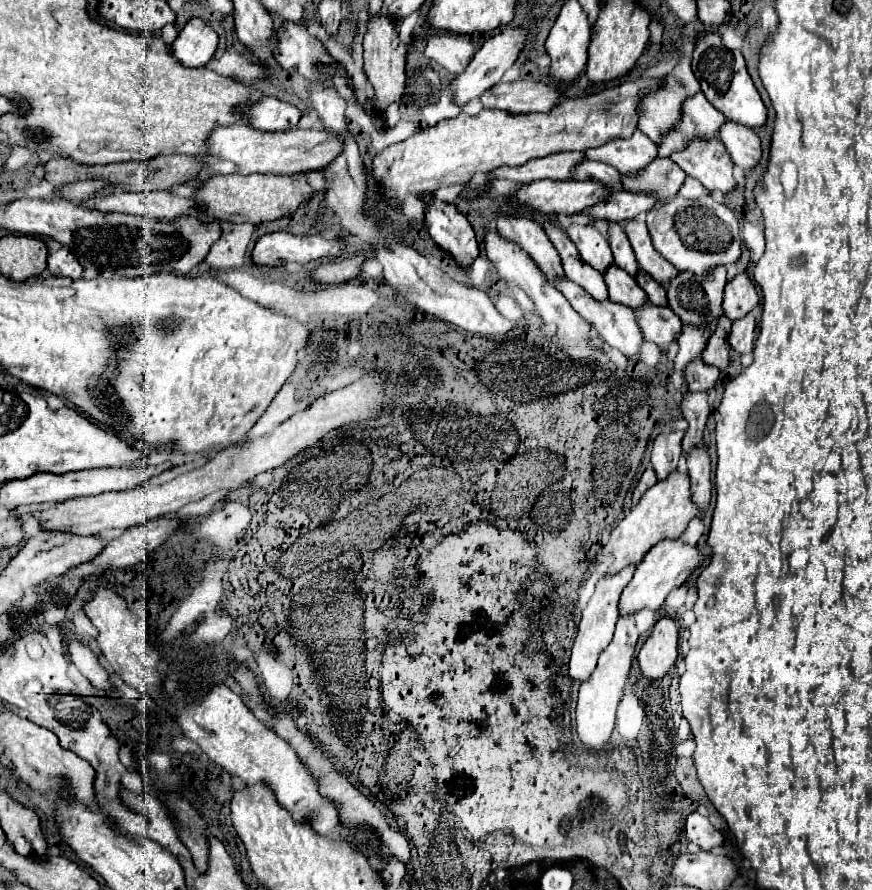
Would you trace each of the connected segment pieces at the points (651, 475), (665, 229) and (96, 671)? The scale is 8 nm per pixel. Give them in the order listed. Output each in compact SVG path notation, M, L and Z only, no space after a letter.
M649 466L645 472L643 472L643 476L641 476L641 480L639 480L639 484L637 484L637 488L635 488L635 492L633 492L633 502L637 504L639 500L641 500L641 496L653 486L657 482L657 476L655 476L655 470Z
M675 196L669 202L663 202L655 210L647 212L647 228L655 250L663 254L663 258L669 260L681 272L695 272L701 276L703 272L711 272L711 268L733 264L741 256L741 234L737 230L739 222L725 204L715 202L711 196L703 196L701 200L687 200L687 198Z
M73 640L67 644L67 650L69 650L69 660L77 666L77 670L95 686L95 688L101 688L101 690L109 690L111 684L109 684L109 676L105 672L105 668L99 664L97 656L93 654L93 650L85 648L81 642Z

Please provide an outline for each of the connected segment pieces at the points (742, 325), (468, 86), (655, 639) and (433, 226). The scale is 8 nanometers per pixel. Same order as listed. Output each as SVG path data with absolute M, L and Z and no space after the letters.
M749 312L743 316L743 320L735 320L731 334L729 334L729 344L737 352L753 352L755 346L755 316Z
M515 28L515 30L505 30L505 32L501 32L501 34L493 36L493 38L489 38L489 40L483 44L483 48L473 56L473 60L469 62L469 66L465 68L465 72L459 74L459 76L455 76L455 78L451 80L449 88L451 88L453 102L455 102L459 108L463 108L469 100L479 98L485 90L489 90L491 86L495 86L495 84L501 80L501 76L503 76L503 74L513 66L513 62L517 60L517 54L519 54L523 42L525 42L525 30L519 30L519 28Z
M663 616L639 650L639 668L645 678L663 678L677 660L677 624Z
M425 198L425 212L431 238L455 260L457 266L469 268L479 256L479 246L467 218L457 212L455 204L435 198Z

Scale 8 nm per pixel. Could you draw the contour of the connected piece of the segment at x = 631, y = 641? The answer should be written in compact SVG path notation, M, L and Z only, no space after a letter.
M633 616L619 618L617 628L615 628L615 636L613 636L611 644L605 648L605 652L601 652L595 672L579 688L579 700L577 700L577 736L583 742L583 746L587 750L591 750L591 752L603 750L605 744L611 738L611 732L613 732L613 726L615 726L617 704L621 700L623 688L625 688L627 678L629 678L629 670L631 670L631 660L633 660L637 638L639 638L639 634L637 634Z

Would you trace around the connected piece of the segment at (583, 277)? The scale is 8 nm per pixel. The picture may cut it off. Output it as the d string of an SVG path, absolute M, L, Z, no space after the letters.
M545 222L545 232L547 232L549 240L553 242L553 246L557 248L557 252L561 256L567 280L583 286L583 290L587 290L593 296L593 300L599 300L599 302L609 300L607 284L603 280L603 274L597 272L595 268L587 266L587 262L581 260L579 250L569 240L569 236L563 230L559 230L555 224L551 224L551 222Z

